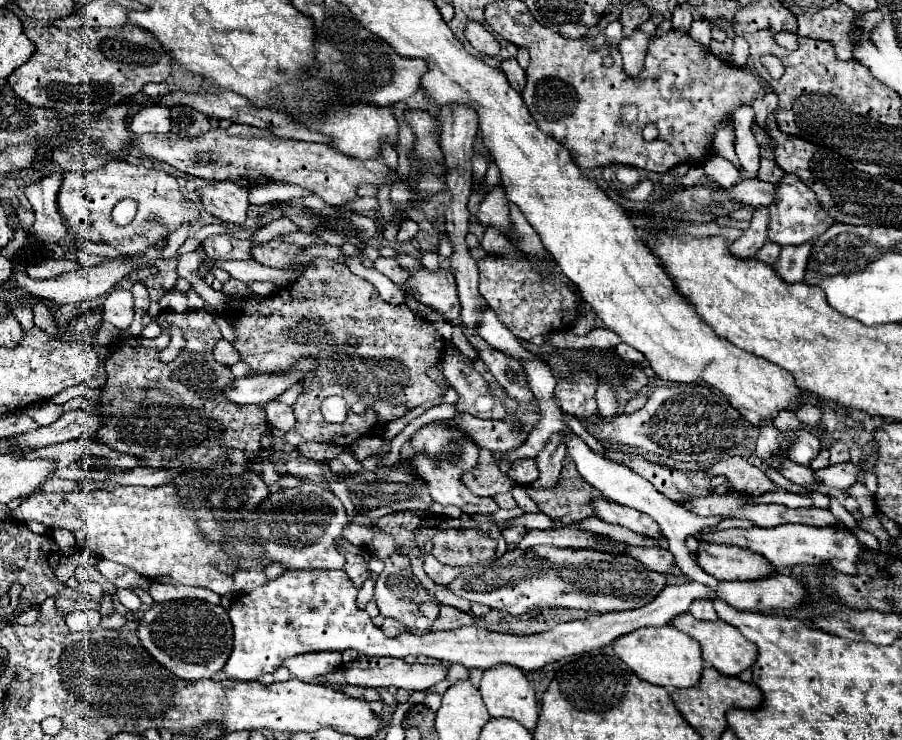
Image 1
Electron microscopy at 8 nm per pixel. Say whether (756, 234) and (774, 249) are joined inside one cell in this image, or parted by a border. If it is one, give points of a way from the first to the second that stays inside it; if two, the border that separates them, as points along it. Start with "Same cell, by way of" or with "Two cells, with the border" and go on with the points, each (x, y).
Two cells, with the border (755, 259), (758, 250), (761, 250), (762, 246), (764, 246), (764, 244), (766, 244), (766, 242), (769, 241)

